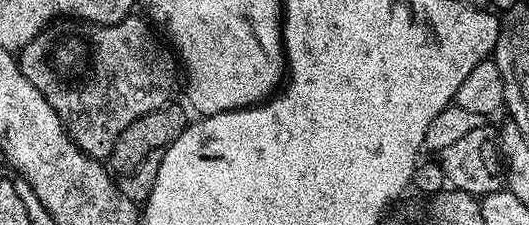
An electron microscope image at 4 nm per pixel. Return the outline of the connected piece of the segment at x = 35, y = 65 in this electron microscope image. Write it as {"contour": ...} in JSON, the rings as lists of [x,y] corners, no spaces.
{"contour":[[[65,17],[43,28],[19,52],[23,77],[35,89],[39,89],[47,105],[55,109],[65,132],[73,138],[73,144],[92,159],[108,160],[111,149],[115,149],[115,141],[119,141],[119,133],[123,133],[123,129],[127,129],[131,121],[164,107],[174,98],[177,75],[179,79],[179,67],[175,62],[174,52],[168,46],[161,47],[162,40],[157,40],[149,32],[150,24],[144,18],[137,18],[130,17],[118,23],[103,25]]]}

